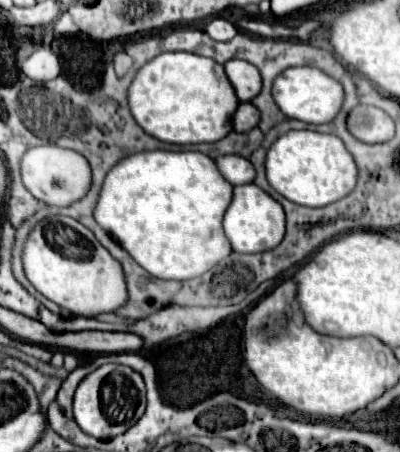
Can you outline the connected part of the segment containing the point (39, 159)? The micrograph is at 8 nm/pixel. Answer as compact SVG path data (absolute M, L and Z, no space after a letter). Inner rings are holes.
M53 144L47 146L35 146L29 148L23 154L21 160L21 170L23 170L23 184L25 188L41 202L51 204L51 206L69 206L71 202L83 198L85 190L89 190L91 184L91 170L85 158L73 150L59 148Z

